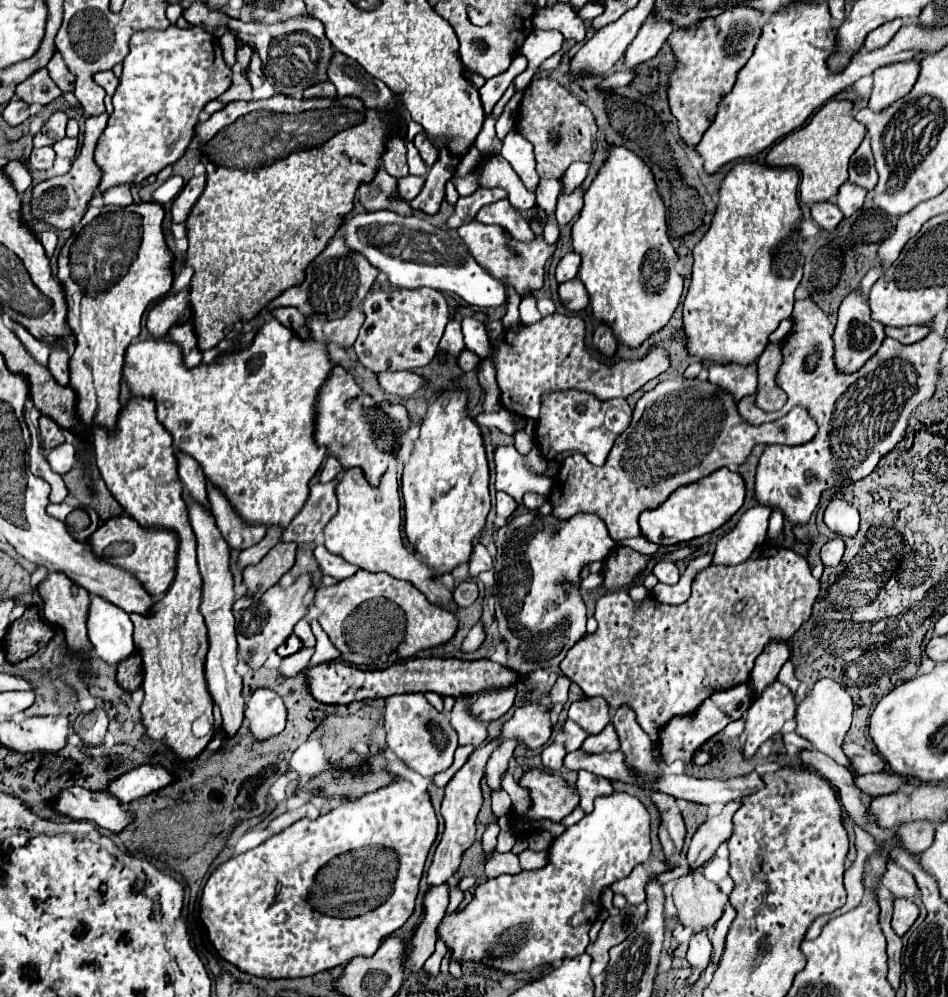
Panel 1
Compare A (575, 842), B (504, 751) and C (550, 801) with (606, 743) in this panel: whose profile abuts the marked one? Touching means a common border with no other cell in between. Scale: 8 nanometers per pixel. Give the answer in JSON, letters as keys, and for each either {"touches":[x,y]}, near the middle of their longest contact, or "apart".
{"A":"apart","B":"apart","C":"apart"}

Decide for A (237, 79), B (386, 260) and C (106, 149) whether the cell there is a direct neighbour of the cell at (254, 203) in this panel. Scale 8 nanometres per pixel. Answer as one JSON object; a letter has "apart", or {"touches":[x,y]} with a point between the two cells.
{"A":{"touches":[239,100]},"B":{"touches":[341,223]},"C":{"touches":[194,128]}}

